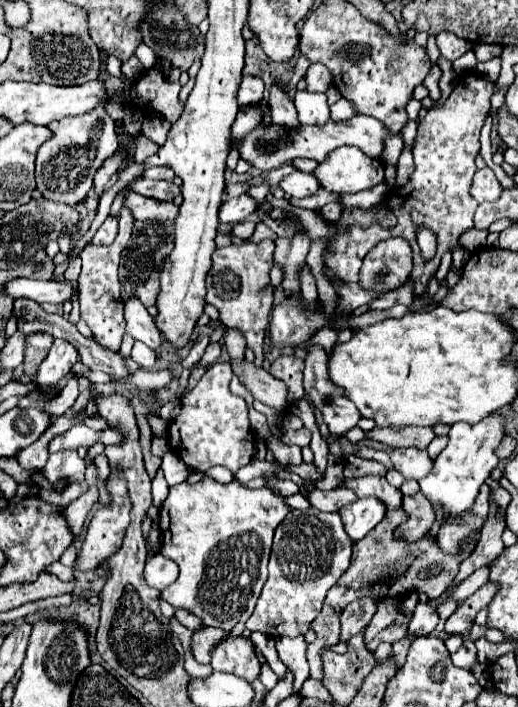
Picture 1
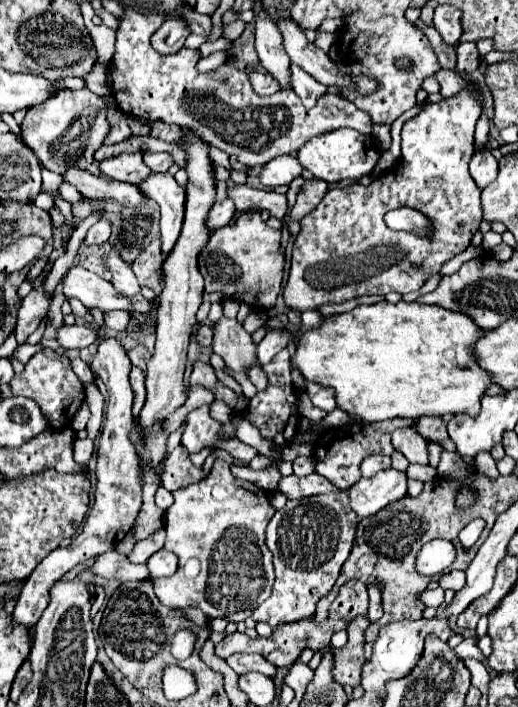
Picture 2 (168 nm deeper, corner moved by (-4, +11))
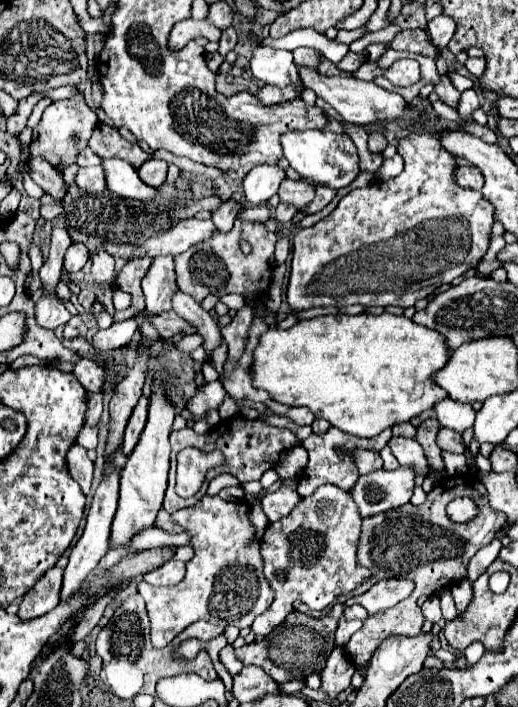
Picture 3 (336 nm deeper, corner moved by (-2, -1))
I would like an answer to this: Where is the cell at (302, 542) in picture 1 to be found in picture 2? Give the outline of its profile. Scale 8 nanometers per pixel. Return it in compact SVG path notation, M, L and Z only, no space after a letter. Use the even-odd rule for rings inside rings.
M347 492L335 494L335 510L329 506L325 494L287 500L287 504L271 518L267 526L267 546L273 552L275 584L271 596L253 610L251 618L255 622L267 622L271 628L277 628L279 624L307 620L315 614L317 602L333 588L341 566L351 552L357 516L355 512L351 514ZM327 518L331 518L333 524L325 524Z

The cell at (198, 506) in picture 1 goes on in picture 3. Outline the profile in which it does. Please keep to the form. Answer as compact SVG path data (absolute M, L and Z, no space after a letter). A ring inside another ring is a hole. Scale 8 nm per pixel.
M203 496L195 506L177 510L173 520L189 532L195 558L187 562L187 574L177 586L157 588L144 580L138 583L137 591L147 602L153 648L165 648L197 620L251 628L253 620L269 608L273 590L261 574L259 542L249 544L255 536L255 528L249 522L249 506L243 502L225 502L219 496Z

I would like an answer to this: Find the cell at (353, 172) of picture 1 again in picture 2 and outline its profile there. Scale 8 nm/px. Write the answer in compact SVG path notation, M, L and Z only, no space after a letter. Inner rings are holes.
M339 128L335 132L329 132L327 136L315 136L315 140L307 142L299 150L297 158L303 164L303 168L313 172L315 178L333 184L345 178L361 178L371 174L379 162L379 148L371 136L363 136L349 128Z

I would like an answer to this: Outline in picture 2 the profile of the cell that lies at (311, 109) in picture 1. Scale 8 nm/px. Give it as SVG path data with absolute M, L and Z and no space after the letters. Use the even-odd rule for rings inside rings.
M291 64L291 88L293 88L293 92L301 98L301 102L307 108L313 108L317 104L317 100L323 94L327 94L327 86L323 86L321 82L317 82L313 76L309 76L307 72L303 72L295 64Z

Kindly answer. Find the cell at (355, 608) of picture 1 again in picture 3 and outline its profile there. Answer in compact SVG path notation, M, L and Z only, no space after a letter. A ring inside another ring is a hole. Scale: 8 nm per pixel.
M335 604L325 616L321 618L313 618L309 614L303 612L291 612L287 616L287 620L283 622L283 626L277 628L277 664L269 658L269 644L271 638L265 638L261 642L253 642L253 644L245 644L241 648L235 650L237 658L249 666L255 664L259 668L263 668L273 680L277 682L289 682L289 680L305 680L309 674L313 672L321 672L331 650L335 648L333 642L333 634L337 630L337 622L343 616L343 604Z

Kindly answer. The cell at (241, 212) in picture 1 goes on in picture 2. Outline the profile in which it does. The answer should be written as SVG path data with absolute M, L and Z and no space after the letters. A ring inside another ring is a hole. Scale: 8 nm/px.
M225 198L223 202L217 202L211 208L209 224L211 224L211 228L221 228L221 226L227 226L233 216L235 216L235 204L231 202L231 198Z

